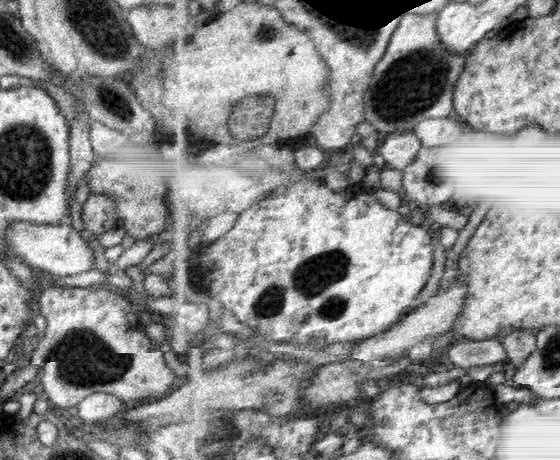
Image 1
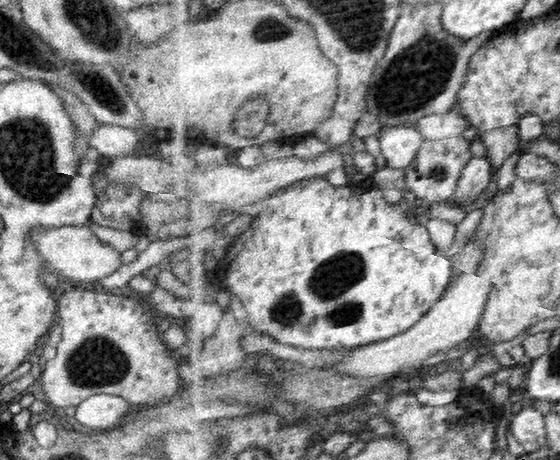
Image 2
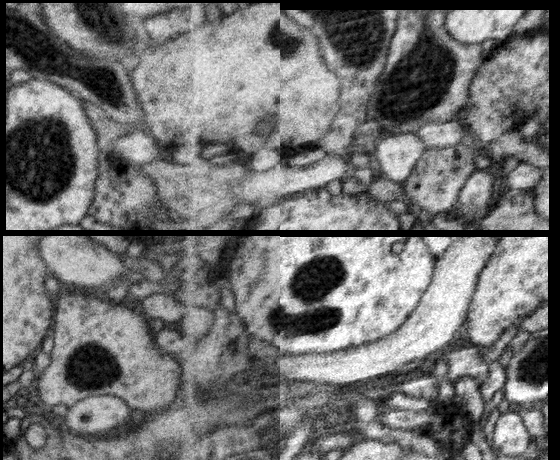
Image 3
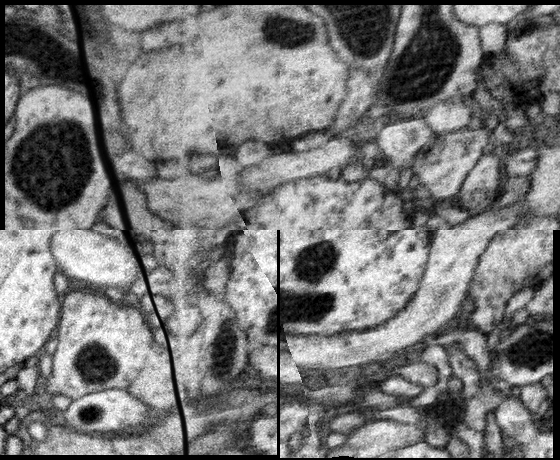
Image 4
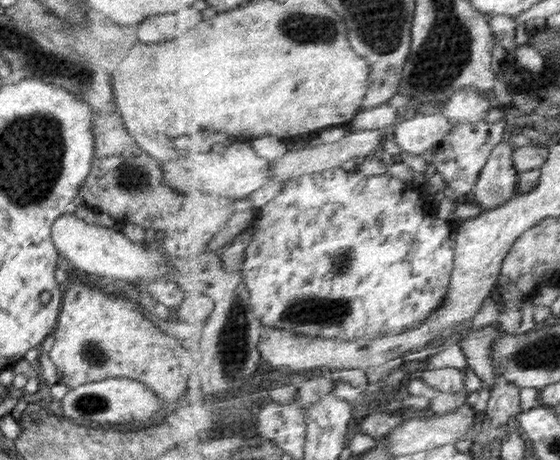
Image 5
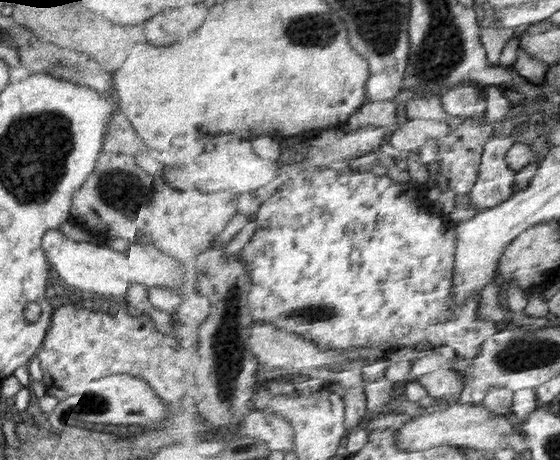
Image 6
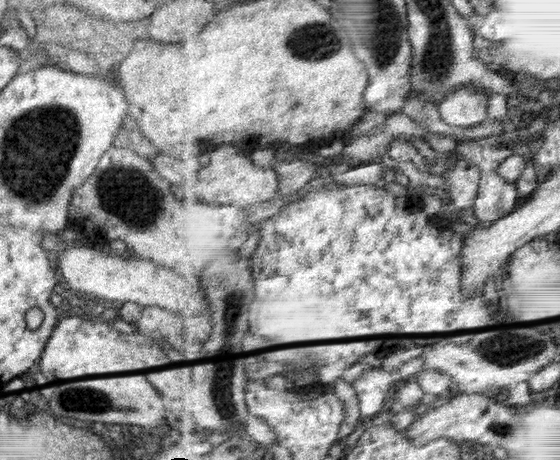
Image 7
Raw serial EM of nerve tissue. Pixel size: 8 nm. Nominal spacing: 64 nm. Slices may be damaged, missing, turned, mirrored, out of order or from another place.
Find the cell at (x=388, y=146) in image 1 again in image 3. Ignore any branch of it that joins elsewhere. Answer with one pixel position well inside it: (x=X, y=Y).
(x=400, y=155)

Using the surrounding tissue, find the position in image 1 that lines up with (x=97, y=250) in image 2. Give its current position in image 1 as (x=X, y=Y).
(x=80, y=247)

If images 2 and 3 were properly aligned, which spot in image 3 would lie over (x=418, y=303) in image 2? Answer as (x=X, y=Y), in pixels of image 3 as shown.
(x=397, y=306)

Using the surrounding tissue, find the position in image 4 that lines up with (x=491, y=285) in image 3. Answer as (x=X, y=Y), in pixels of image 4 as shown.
(x=488, y=269)

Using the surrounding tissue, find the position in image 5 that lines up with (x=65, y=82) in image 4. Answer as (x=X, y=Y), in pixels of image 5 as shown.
(x=40, y=79)

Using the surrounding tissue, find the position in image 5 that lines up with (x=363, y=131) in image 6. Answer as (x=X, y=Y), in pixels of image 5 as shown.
(x=367, y=130)

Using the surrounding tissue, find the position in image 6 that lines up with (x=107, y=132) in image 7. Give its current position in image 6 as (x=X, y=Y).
(x=103, y=134)

